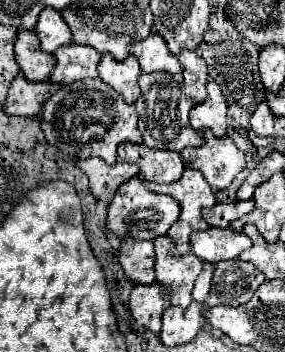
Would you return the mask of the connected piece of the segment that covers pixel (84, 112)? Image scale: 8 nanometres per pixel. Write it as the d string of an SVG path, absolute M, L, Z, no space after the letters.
M99 78L75 80L61 90L57 90L43 106L41 128L47 142L57 146L61 152L73 154L75 158L99 156L107 164L117 162L117 146L125 140L143 142L137 128L137 112L133 106L123 102L123 98Z

